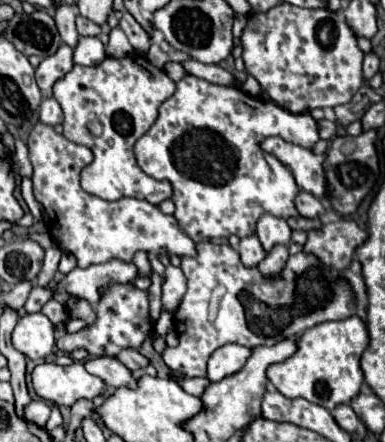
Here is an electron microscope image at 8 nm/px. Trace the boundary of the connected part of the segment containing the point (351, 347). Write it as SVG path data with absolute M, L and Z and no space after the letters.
M350 316L346 320L330 320L328 324L316 324L316 328L308 328L308 332L302 334L294 356L268 368L268 380L280 394L288 398L304 398L324 408L336 408L360 392L364 382L360 356L366 350L368 342L368 328L358 316Z

